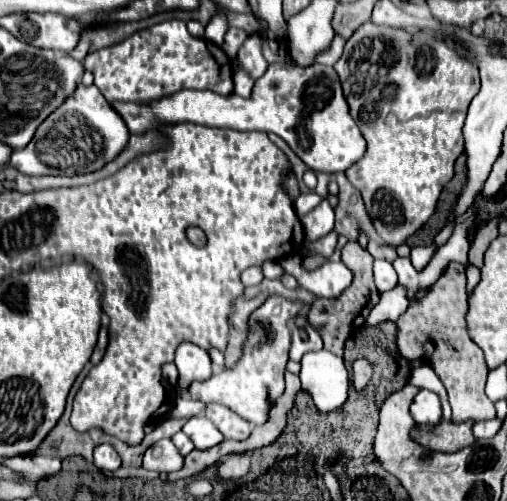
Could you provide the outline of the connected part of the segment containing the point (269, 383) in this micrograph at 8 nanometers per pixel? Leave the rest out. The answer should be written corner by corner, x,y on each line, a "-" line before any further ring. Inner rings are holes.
270,296
252,316
250,316
250,332
244,346
242,360
232,368
220,374
214,374
206,382
192,382
188,388
188,396
192,400
200,400
204,404
218,402
260,426
268,420
272,398
278,398
284,392
284,370
288,362
290,350
290,330
288,320
302,308
302,304
286,300
282,296

